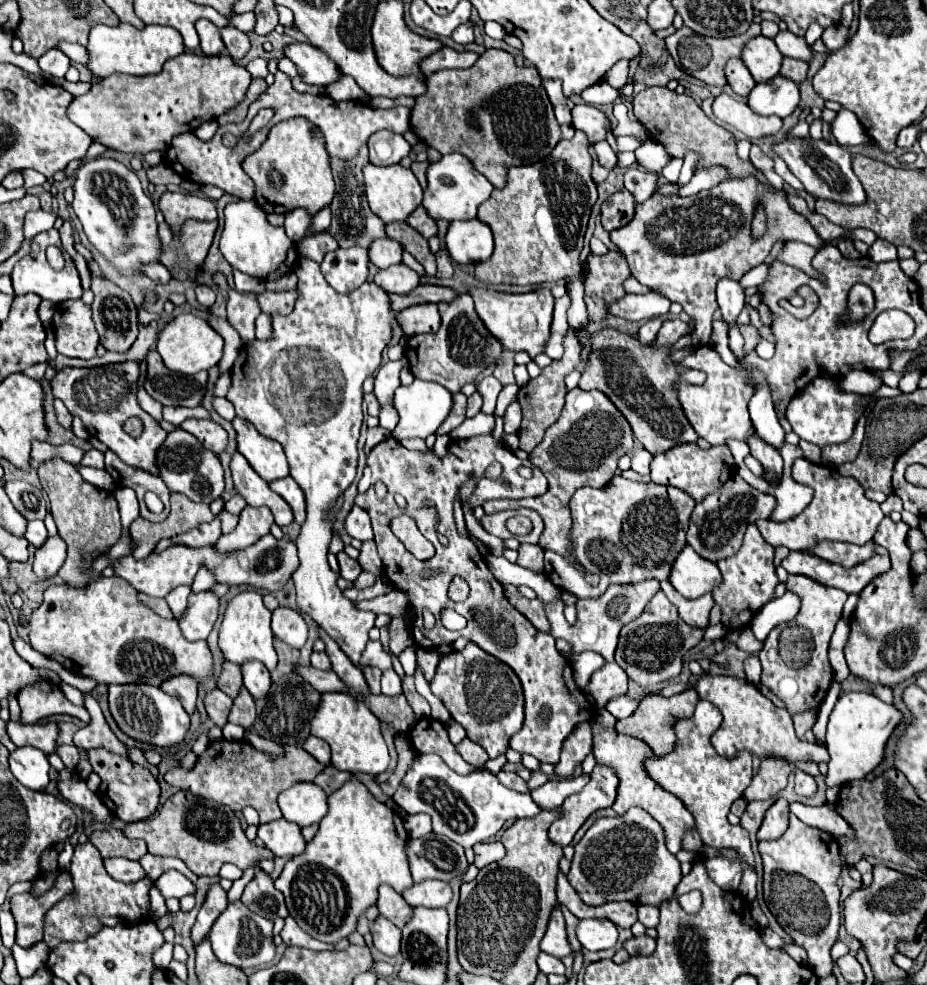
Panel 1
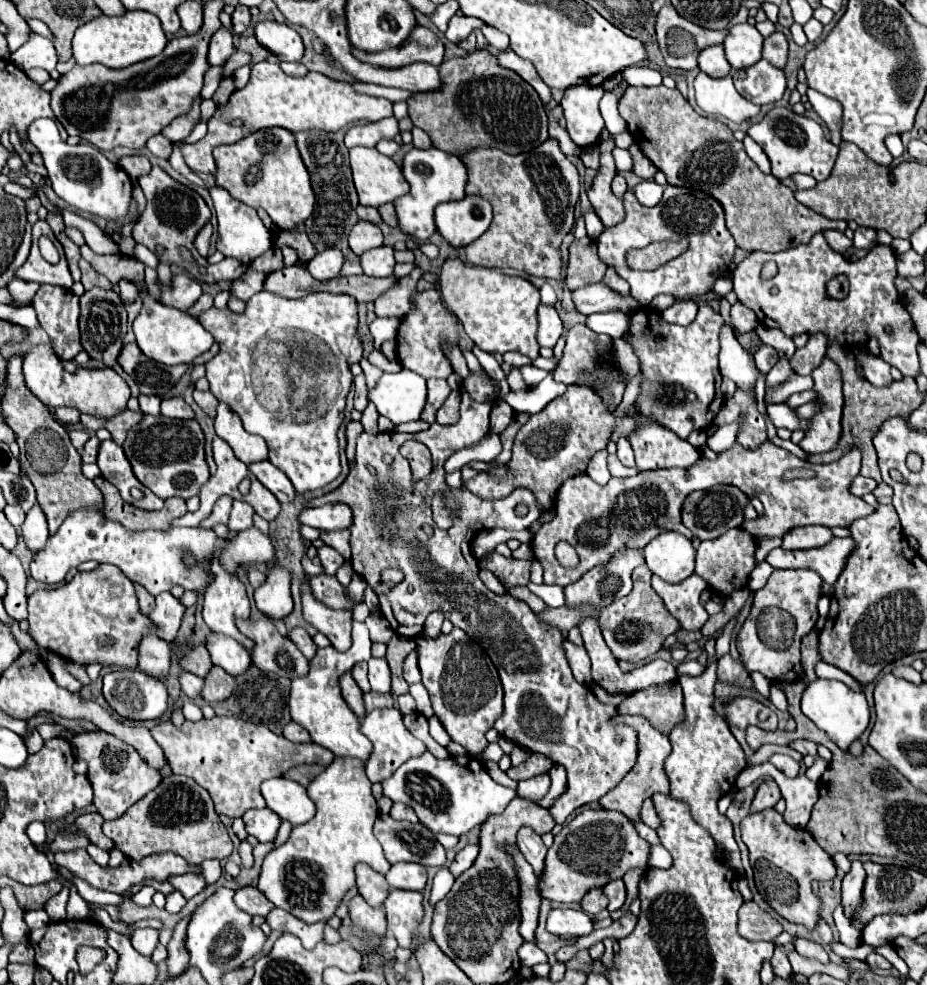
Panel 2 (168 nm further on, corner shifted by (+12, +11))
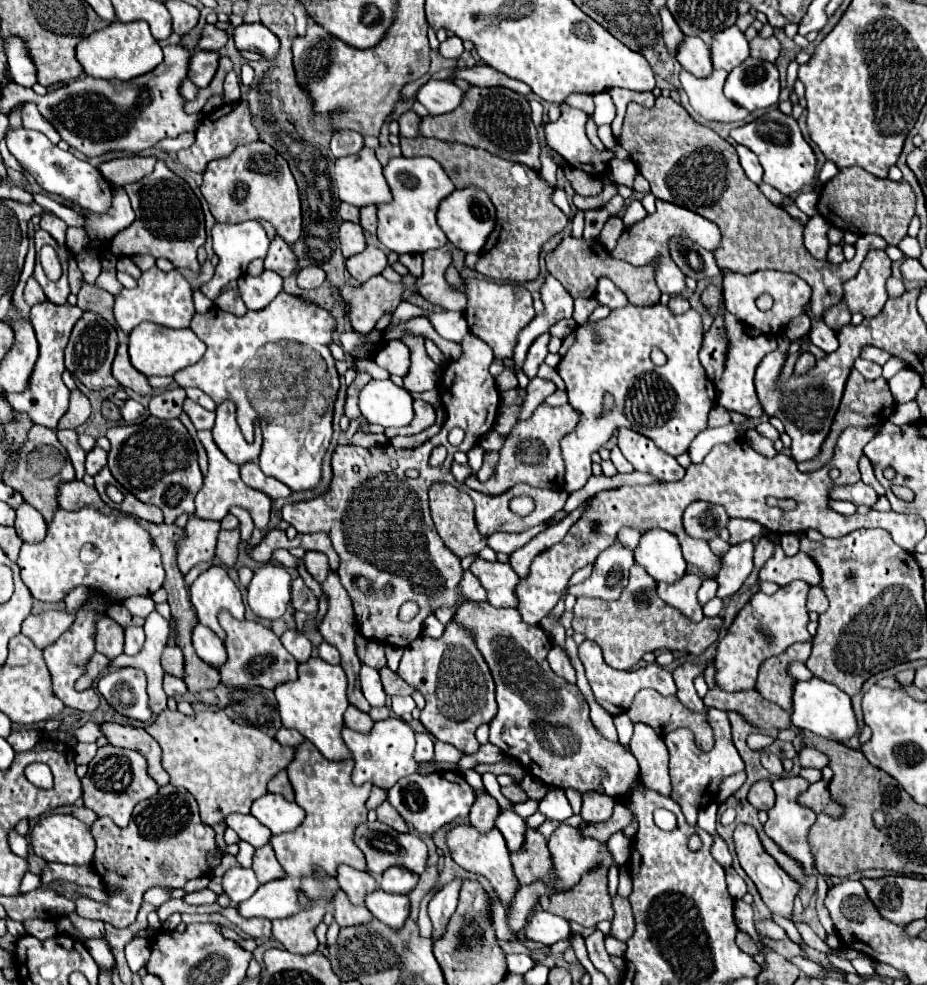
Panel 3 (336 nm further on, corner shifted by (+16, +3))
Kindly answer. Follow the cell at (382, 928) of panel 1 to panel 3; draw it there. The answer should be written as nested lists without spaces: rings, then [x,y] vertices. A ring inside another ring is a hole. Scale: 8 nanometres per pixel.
[[[336,890],[332,906],[334,906],[334,920],[338,922],[338,926],[356,926],[372,920],[370,910],[366,906],[352,904],[342,890]]]

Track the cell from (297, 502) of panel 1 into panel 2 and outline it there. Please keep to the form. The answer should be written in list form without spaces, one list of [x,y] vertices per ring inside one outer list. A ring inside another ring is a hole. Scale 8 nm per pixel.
[[[270,462],[250,464],[248,468],[282,504],[290,504],[294,500],[294,496],[296,496],[294,486],[292,486],[292,482],[288,480],[288,476],[282,470],[278,470]]]

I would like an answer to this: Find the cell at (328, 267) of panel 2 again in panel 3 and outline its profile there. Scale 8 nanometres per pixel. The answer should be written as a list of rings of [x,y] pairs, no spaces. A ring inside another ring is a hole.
[[[306,266],[306,268],[302,268],[302,270],[298,272],[296,284],[298,284],[300,288],[304,288],[304,290],[312,290],[312,288],[322,286],[324,278],[326,278],[324,270],[320,270],[318,266]]]

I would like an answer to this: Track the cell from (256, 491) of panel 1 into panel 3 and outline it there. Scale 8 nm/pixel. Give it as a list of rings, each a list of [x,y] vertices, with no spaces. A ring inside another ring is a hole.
[[[202,430],[202,432],[198,432],[198,438],[200,438],[200,442],[202,442],[202,446],[206,448],[206,454],[208,454],[208,474],[204,478],[202,490],[196,494],[196,514],[202,516],[202,518],[208,518],[208,520],[222,520],[228,514],[230,506],[242,506],[242,508],[246,508],[250,512],[256,528],[266,528],[266,524],[270,520],[270,504],[272,504],[272,500],[264,492],[252,490],[242,482],[240,472],[238,472],[238,464],[230,462],[220,452],[220,448],[212,440],[212,432]]]

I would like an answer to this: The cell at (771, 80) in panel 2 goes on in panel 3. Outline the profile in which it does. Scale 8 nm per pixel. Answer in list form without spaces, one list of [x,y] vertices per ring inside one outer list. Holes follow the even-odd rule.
[[[746,58],[728,74],[724,94],[746,110],[758,110],[776,104],[780,94],[776,64],[758,58]]]

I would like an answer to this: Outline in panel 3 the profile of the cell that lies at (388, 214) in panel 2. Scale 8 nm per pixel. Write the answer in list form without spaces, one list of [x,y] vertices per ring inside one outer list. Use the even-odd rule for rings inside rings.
[[[362,206],[360,208],[360,226],[368,232],[376,232],[376,206]]]

